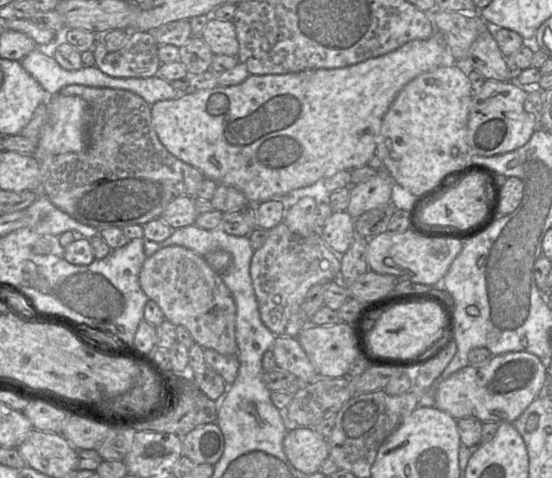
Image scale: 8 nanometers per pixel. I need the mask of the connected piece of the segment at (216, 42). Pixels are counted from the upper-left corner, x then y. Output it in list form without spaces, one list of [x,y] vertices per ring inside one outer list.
[[[209,18],[201,38],[214,54],[236,56],[239,52],[236,28],[232,20]]]

